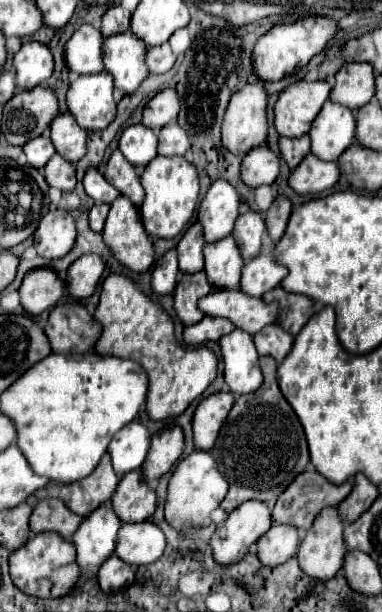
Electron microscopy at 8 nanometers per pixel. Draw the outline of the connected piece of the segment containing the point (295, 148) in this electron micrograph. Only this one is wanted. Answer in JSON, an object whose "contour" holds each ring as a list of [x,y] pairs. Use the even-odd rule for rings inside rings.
{"contour":[[[304,135],[304,137],[298,137],[298,139],[290,139],[290,137],[280,137],[278,139],[278,147],[280,147],[280,153],[286,161],[286,165],[290,169],[298,167],[298,163],[304,159],[304,155],[310,153],[310,137]]]}

